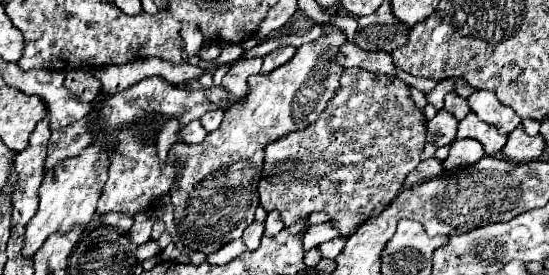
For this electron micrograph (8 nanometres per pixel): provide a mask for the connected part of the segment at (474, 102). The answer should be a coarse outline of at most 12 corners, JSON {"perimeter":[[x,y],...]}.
{"perimeter":[[475,90],[467,98],[471,112],[509,134],[521,118],[501,106],[493,92]]}

